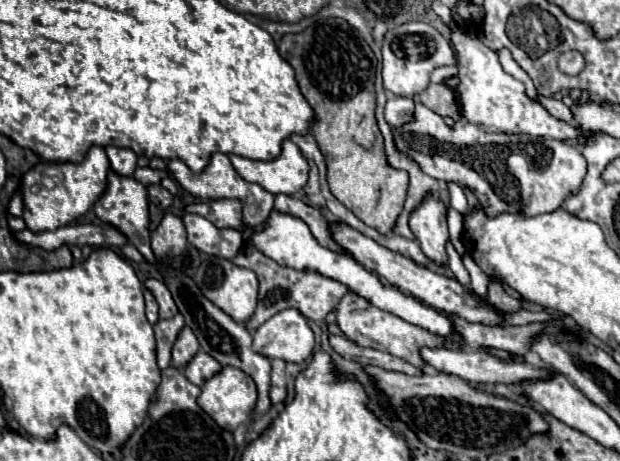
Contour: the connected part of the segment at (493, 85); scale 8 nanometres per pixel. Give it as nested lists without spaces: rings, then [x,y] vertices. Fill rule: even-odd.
[[[452,26],[450,42],[452,42],[454,54],[458,60],[458,76],[460,76],[458,96],[460,96],[460,104],[462,104],[462,116],[468,122],[480,124],[480,126],[494,126],[502,132],[548,136],[554,140],[576,138],[581,148],[584,144],[584,136],[594,133],[594,131],[576,130],[572,124],[552,118],[550,112],[542,104],[532,102],[524,94],[524,84],[502,70],[496,52],[490,50],[480,38],[470,38],[462,30]]]

